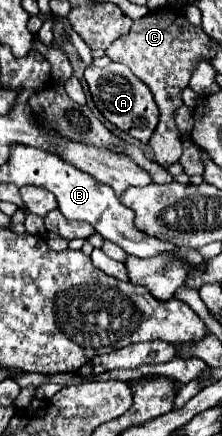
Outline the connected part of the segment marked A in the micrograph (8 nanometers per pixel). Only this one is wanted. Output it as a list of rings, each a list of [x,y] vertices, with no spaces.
[[[108,64],[102,70],[96,66],[88,66],[84,72],[84,78],[88,82],[88,88],[90,88],[90,94],[92,94],[96,108],[102,110],[102,116],[108,122],[112,122],[120,130],[128,132],[130,136],[138,138],[140,142],[150,140],[150,136],[154,134],[156,124],[158,124],[158,106],[152,98],[150,88],[140,78],[136,78],[128,66]]]

